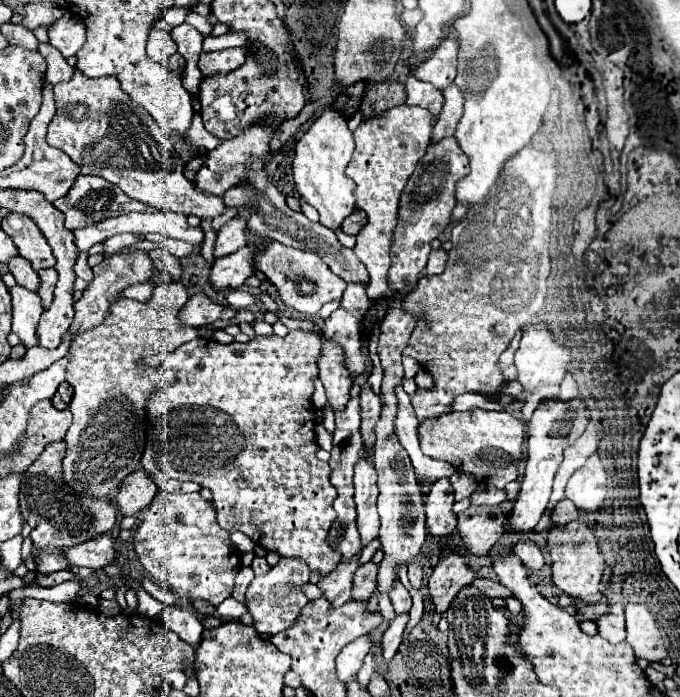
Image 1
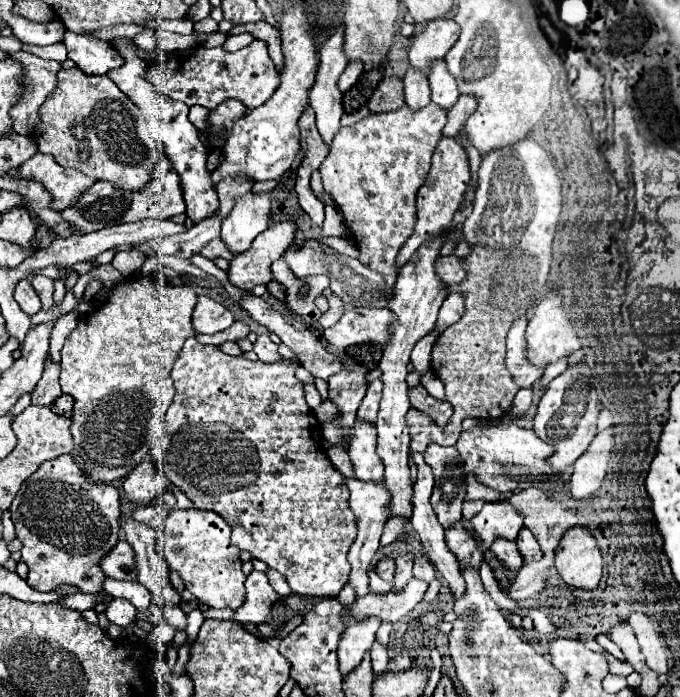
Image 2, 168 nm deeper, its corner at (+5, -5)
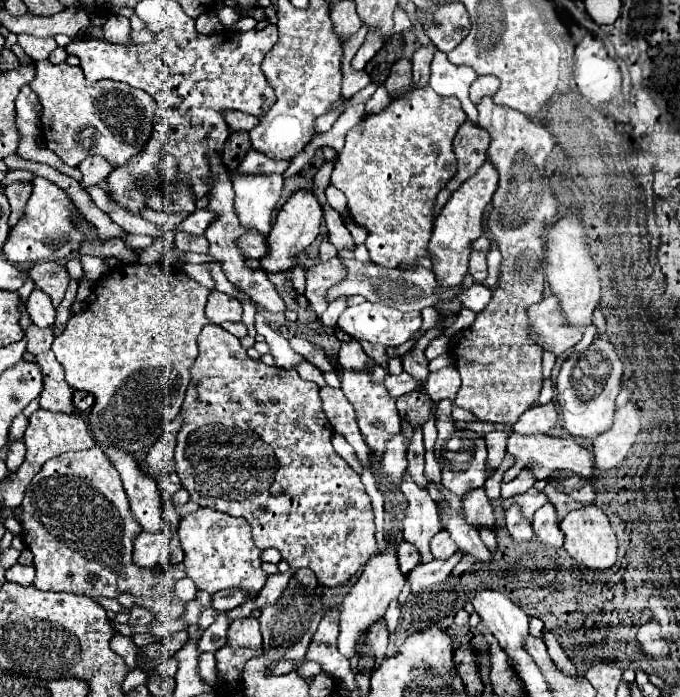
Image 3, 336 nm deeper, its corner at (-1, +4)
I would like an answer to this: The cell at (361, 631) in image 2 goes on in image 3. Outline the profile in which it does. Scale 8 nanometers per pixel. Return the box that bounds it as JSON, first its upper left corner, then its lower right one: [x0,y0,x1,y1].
[339,541,405,659]

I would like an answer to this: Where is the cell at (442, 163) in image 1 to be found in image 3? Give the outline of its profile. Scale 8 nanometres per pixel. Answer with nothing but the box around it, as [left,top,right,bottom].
[435,119,489,213]

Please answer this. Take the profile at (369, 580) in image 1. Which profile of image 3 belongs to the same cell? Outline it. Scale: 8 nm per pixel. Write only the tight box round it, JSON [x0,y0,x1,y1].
[397,541,421,575]

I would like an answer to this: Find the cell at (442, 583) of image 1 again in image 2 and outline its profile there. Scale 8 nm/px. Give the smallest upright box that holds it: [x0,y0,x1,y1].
[445,524,483,572]

